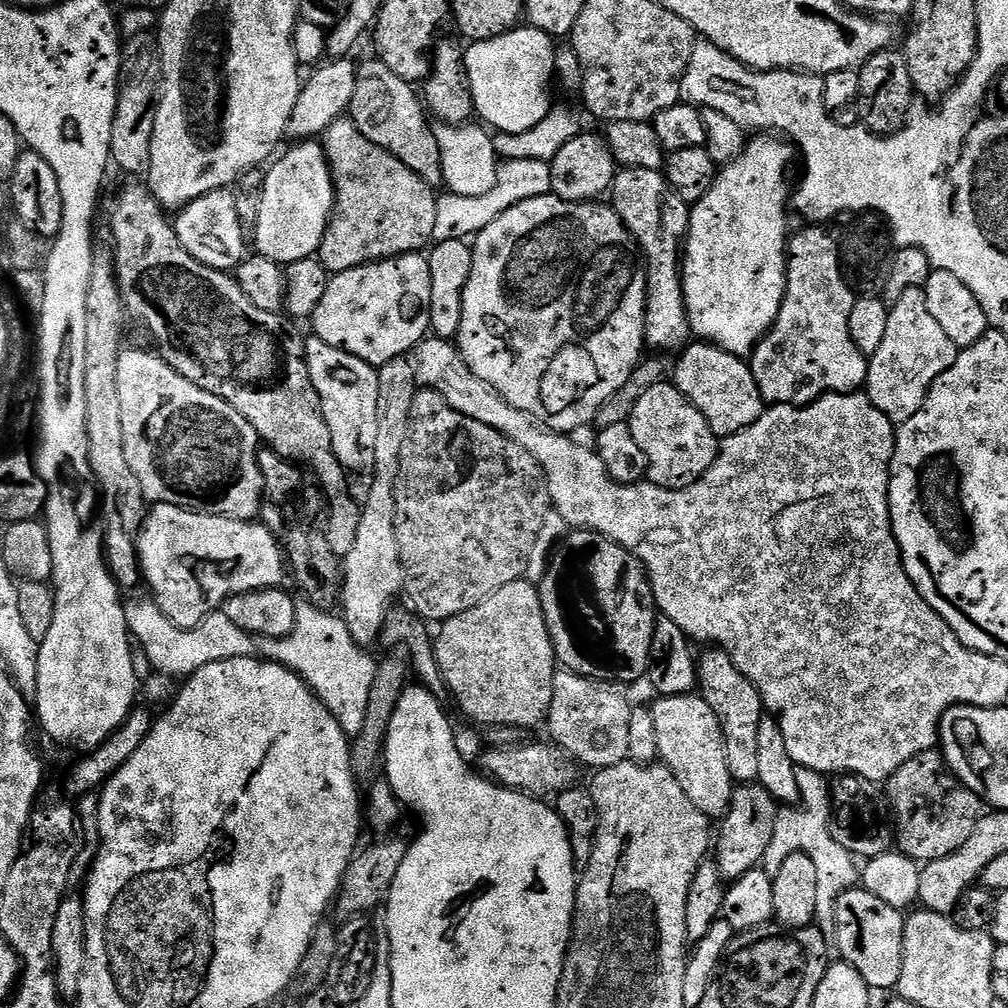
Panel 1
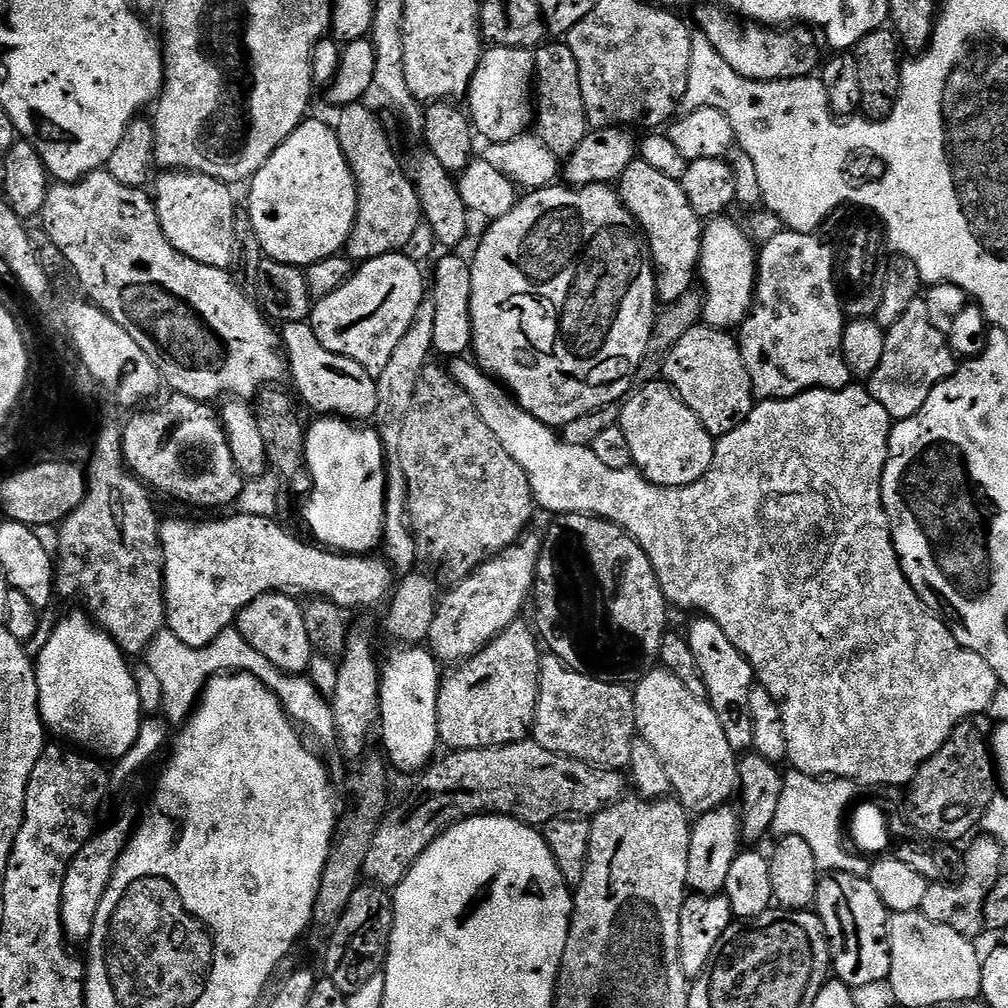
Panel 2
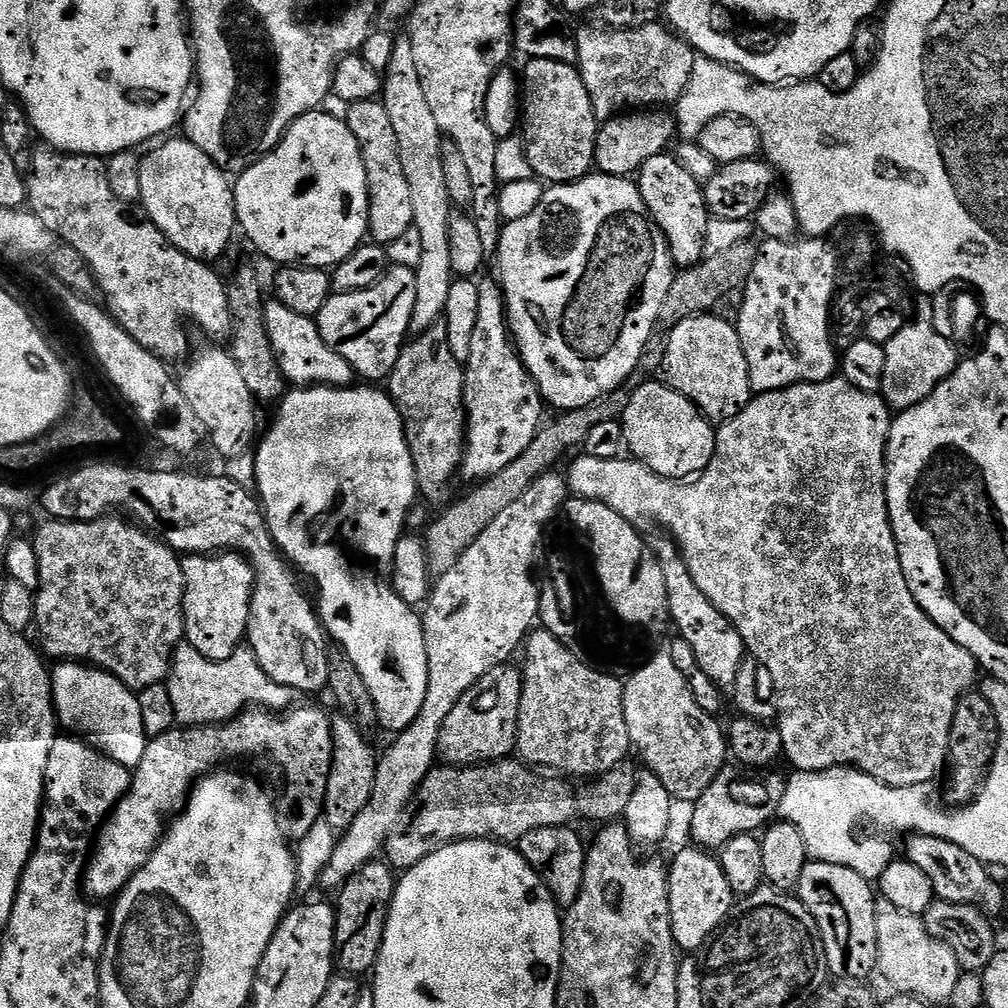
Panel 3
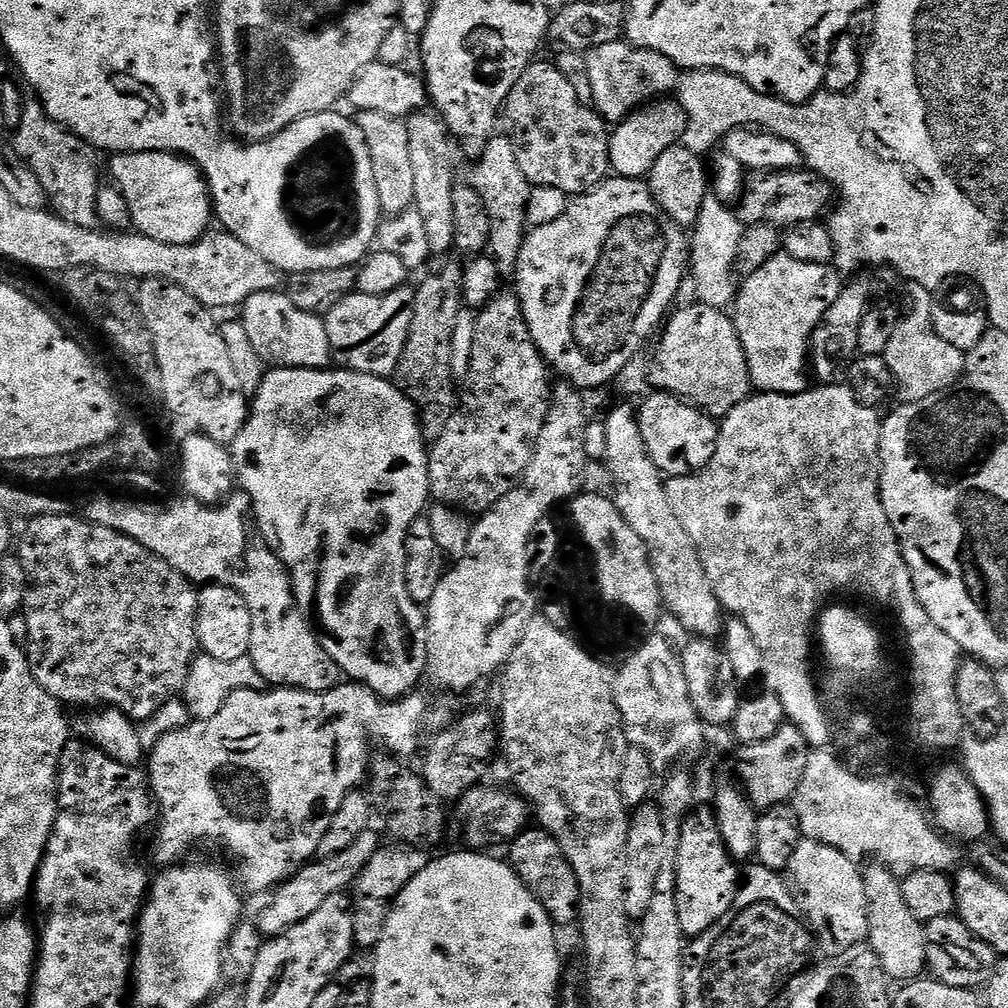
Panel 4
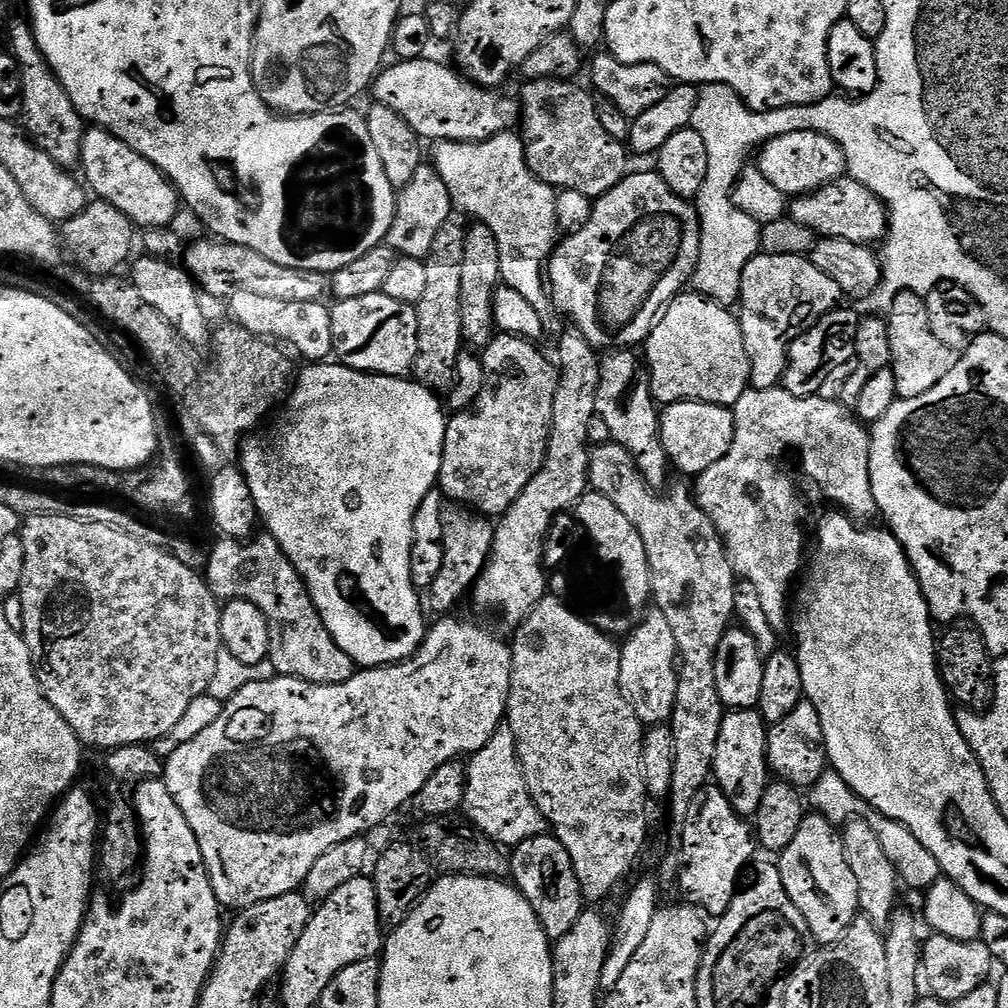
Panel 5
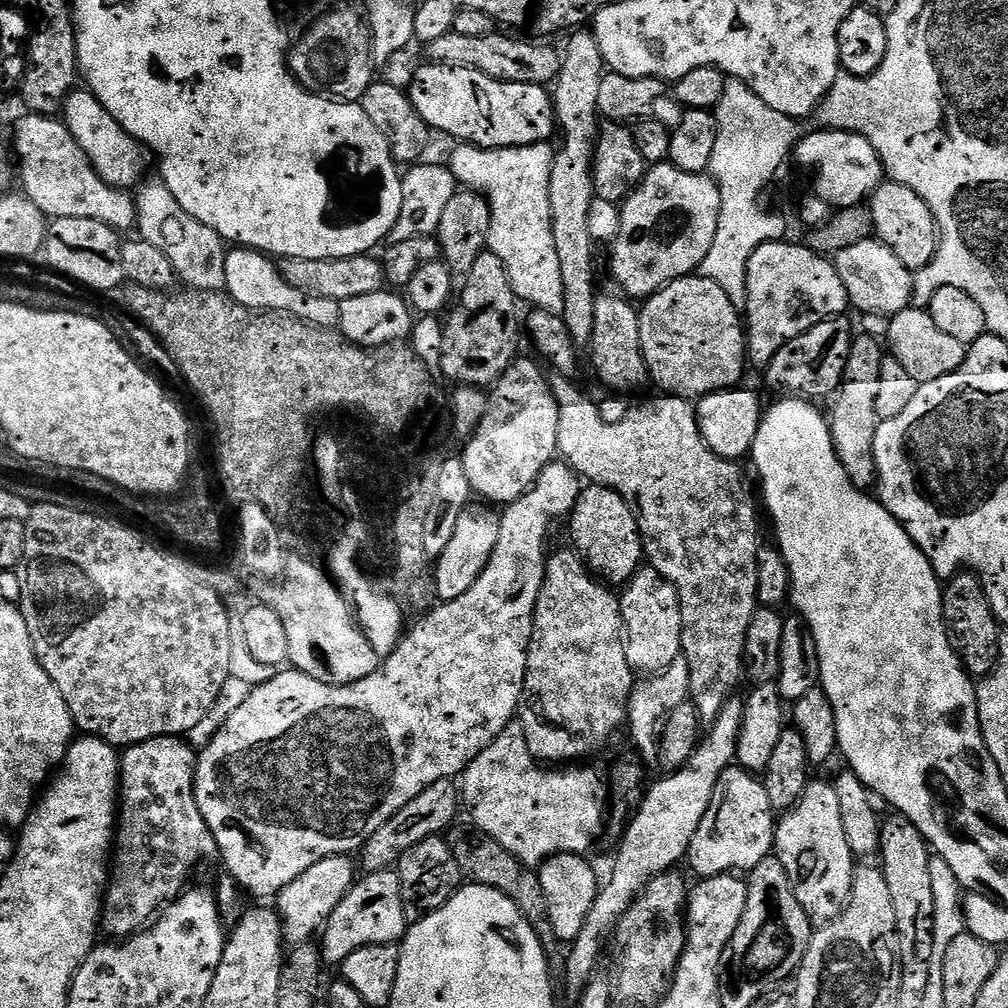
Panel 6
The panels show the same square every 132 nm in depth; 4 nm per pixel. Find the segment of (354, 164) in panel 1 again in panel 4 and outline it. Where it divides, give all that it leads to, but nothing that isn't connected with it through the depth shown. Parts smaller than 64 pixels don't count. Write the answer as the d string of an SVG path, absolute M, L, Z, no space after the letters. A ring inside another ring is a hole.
M363 112L358 116L366 146L370 146L370 158L374 162L374 176L378 186L380 211L385 217L400 216L415 205L414 165L410 158L410 134L401 117L380 112Z

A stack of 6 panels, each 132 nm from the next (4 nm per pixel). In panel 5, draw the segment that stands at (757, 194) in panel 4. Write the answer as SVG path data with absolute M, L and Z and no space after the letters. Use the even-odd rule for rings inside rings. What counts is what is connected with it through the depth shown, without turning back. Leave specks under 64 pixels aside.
M847 174L805 196L795 197L787 205L786 212L794 222L806 226L817 237L845 239L846 242L867 246L874 245L875 240L883 241L889 229L888 210L874 194L874 190L862 186L862 182Z

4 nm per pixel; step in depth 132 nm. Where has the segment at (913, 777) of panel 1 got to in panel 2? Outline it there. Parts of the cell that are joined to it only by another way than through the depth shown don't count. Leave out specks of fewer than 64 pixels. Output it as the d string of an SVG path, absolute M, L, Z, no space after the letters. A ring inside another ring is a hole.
M975 723L958 725L938 754L931 756L907 785L908 816L921 832L919 835L929 841L960 842L963 836L971 837L998 795L998 777L989 741L972 724Z

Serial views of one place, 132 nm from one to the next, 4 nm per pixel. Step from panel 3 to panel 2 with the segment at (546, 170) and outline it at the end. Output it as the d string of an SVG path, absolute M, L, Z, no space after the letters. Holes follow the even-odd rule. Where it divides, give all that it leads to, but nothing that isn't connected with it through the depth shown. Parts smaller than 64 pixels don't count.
M546 42L534 52L534 116L537 135L556 157L567 158L589 131L585 103L582 102L581 79L574 52L566 42Z

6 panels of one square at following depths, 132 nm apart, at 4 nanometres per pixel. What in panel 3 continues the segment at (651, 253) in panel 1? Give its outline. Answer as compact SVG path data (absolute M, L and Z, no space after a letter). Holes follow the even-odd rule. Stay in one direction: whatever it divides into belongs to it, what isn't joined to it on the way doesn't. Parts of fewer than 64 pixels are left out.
M661 154L650 158L639 168L638 178L640 178L640 180L638 179L638 187L642 194L642 202L646 202L652 220L662 230L662 234L666 238L673 265L680 270L693 268L706 255L704 243L706 242L706 226L710 219L701 181L696 180L694 174L689 174L686 171L686 166L682 166L682 162L678 162L675 155L672 154Z

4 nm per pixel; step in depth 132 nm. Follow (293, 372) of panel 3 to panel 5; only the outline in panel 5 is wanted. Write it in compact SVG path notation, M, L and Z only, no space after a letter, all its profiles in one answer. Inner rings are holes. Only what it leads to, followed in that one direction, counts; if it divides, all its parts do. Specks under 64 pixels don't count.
M243 287L237 288L230 297L230 316L235 323L250 330L250 334L271 338L289 349L297 348L305 356L305 361L327 361L333 355L332 314L329 305L322 304L319 299L288 299L284 296L266 298L266 294L254 294Z

